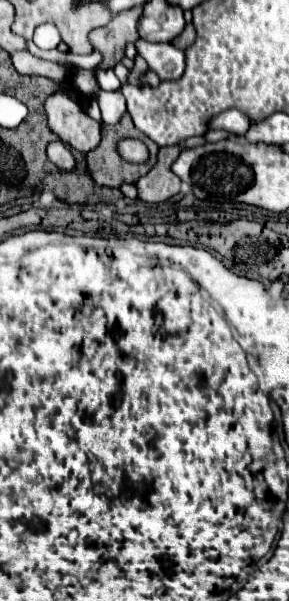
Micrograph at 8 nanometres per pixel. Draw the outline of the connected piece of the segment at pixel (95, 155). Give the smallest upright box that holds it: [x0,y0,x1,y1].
[86,113,158,187]

